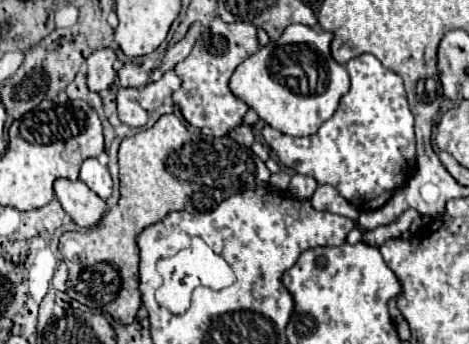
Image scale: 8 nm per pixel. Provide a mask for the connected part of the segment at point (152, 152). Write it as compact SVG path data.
M162 115L152 129L144 129L132 137L126 137L118 149L120 165L120 201L102 217L102 221L88 231L68 231L60 237L60 253L66 257L70 271L66 293L80 301L86 307L102 309L110 313L122 325L130 325L136 317L136 311L142 305L138 293L138 245L136 235L152 225L162 221L170 211L210 211L220 201L230 195L254 189L256 185L268 183L270 171L262 159L258 159L252 149L238 145L230 137L206 137L200 131L190 133L176 115Z

